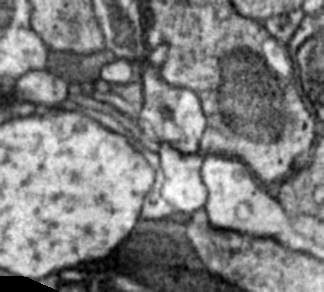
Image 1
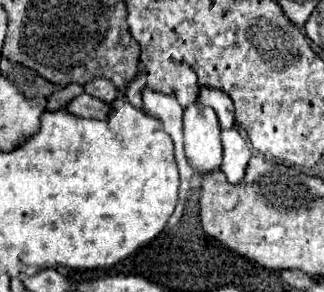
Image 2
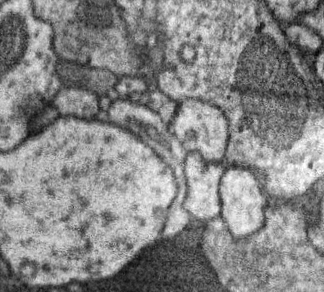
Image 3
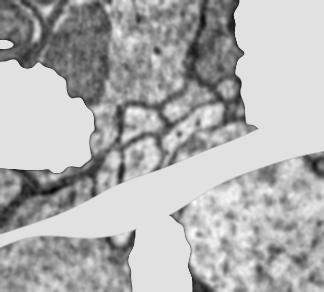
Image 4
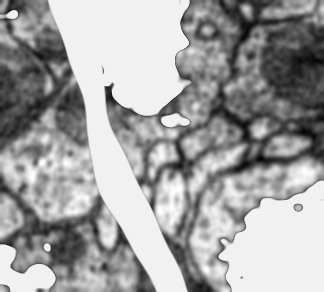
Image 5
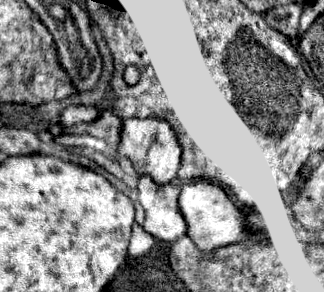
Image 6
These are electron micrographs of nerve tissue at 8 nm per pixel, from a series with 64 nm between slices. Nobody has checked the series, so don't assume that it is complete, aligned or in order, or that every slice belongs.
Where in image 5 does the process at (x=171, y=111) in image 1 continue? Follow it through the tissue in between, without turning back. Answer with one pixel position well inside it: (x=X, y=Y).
(x=167, y=154)

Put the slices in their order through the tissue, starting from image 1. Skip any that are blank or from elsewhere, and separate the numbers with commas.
1, 6, 3, 4, 5, 2

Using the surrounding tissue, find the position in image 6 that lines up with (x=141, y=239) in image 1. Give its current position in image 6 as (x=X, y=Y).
(x=130, y=274)

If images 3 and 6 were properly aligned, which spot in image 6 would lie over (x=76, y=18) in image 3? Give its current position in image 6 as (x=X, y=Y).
(x=15, y=53)

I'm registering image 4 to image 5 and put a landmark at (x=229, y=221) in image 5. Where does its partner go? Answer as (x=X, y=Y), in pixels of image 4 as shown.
(x=216, y=213)

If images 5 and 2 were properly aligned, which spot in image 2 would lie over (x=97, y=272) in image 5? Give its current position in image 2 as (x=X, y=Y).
(x=248, y=209)

